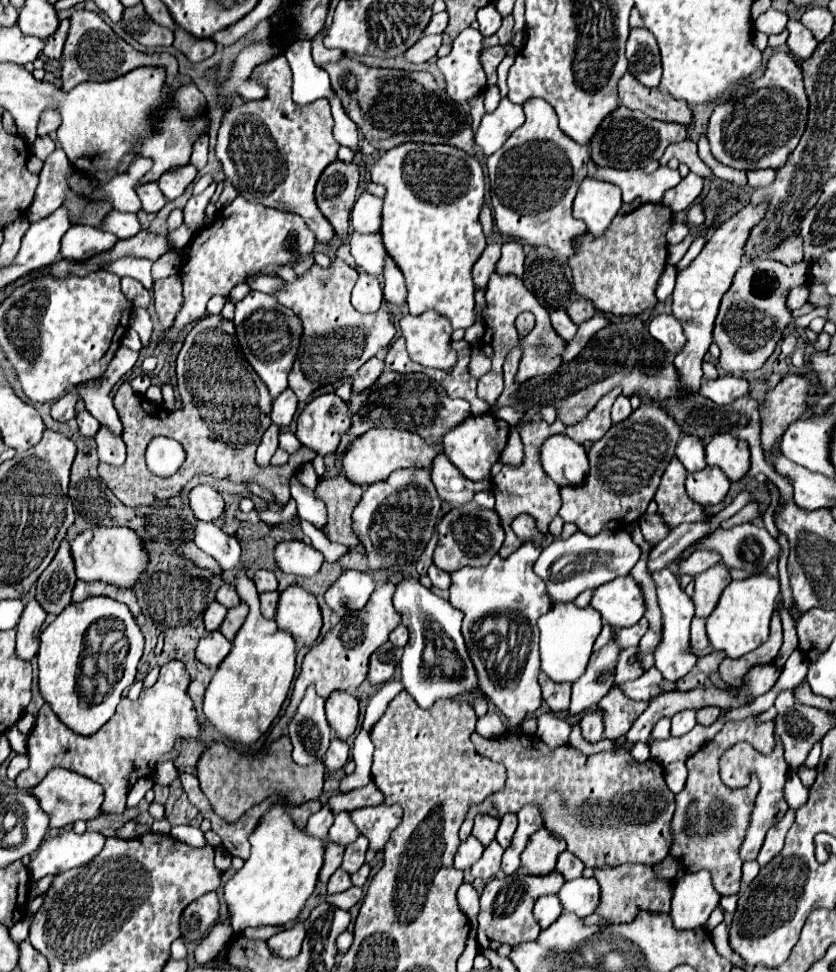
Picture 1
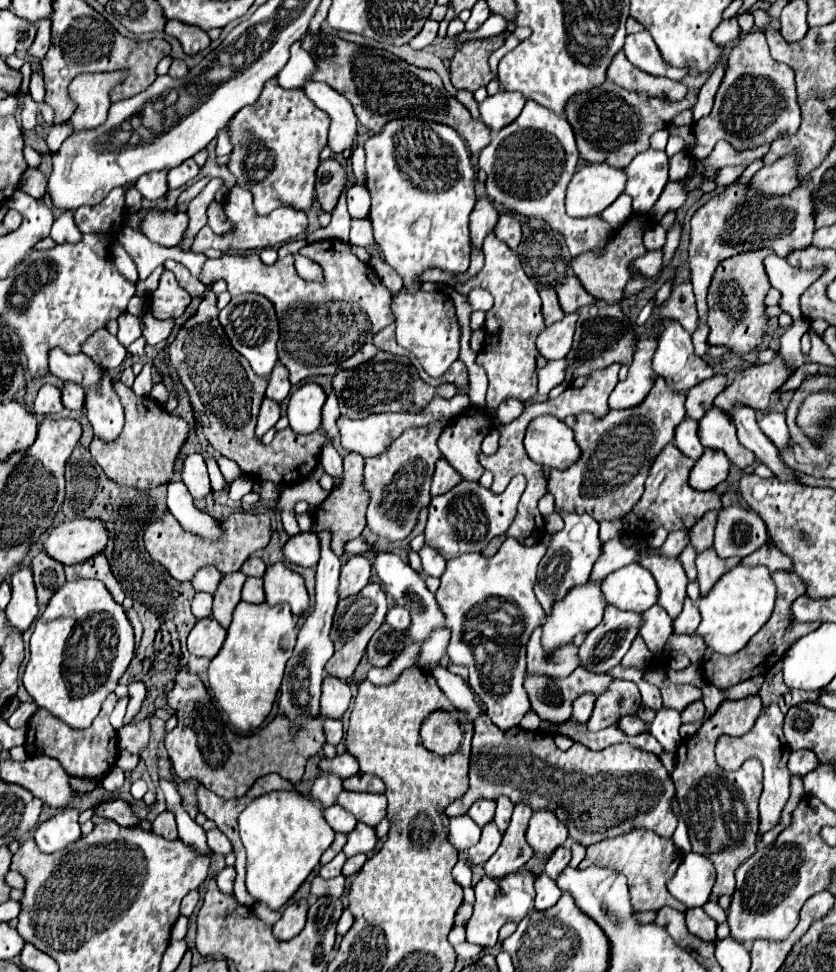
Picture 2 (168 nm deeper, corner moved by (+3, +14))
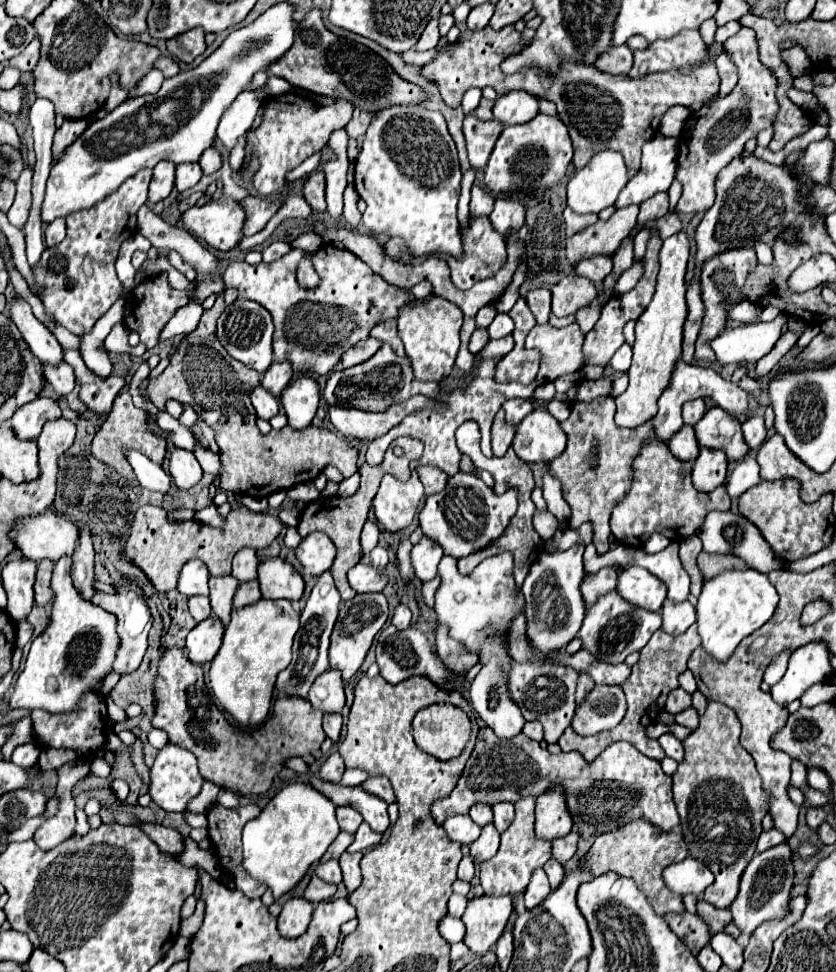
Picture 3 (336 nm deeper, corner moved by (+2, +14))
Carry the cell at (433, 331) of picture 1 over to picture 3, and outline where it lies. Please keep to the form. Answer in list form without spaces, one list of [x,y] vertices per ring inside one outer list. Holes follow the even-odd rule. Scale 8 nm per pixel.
[[[430,294],[422,300],[406,302],[398,312],[398,336],[404,342],[406,354],[412,362],[414,376],[424,382],[442,382],[454,368],[454,360],[460,348],[460,328],[464,314],[462,310],[444,300],[442,296]]]

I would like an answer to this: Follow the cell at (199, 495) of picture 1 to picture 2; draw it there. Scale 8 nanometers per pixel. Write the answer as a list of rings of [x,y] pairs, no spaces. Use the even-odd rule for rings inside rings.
[[[189,454],[183,460],[181,478],[183,478],[183,484],[187,486],[187,490],[193,498],[205,498],[211,492],[209,474],[207,474],[207,468],[205,468],[201,454]]]

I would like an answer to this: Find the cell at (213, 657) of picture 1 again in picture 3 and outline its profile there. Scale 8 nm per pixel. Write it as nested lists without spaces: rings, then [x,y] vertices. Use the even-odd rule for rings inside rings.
[[[210,616],[202,620],[198,626],[194,626],[186,638],[186,650],[188,658],[196,664],[210,662],[216,652],[220,650],[224,636],[224,626],[216,616]]]

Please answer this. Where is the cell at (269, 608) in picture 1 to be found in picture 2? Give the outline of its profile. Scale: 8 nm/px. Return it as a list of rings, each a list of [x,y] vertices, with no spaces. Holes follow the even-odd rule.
[[[247,578],[243,586],[243,600],[245,602],[265,602],[265,592],[263,592],[263,580],[261,578]]]

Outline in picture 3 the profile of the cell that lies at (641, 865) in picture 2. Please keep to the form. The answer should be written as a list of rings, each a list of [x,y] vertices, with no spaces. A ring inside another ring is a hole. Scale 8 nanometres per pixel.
[[[634,820],[614,832],[602,834],[594,840],[592,848],[588,850],[588,854],[584,858],[578,860],[578,868],[584,870],[588,868],[594,876],[600,876],[602,872],[618,872],[620,876],[628,876],[636,882],[638,890],[648,898],[650,906],[654,908],[654,912],[658,916],[664,916],[666,912],[674,912],[674,914],[682,914],[684,902],[682,898],[674,896],[674,892],[670,892],[664,882],[662,882],[662,870],[674,862],[680,862],[688,856],[688,848],[686,842],[682,838],[680,830],[672,830],[672,832],[662,832],[660,828],[654,828],[650,822],[646,820]]]

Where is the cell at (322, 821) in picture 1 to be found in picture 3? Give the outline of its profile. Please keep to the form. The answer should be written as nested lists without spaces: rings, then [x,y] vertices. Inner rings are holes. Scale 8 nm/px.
[[[332,752],[330,758],[322,764],[318,776],[326,782],[332,782],[332,784],[338,784],[342,780],[342,772],[344,772],[344,760],[338,752]]]

